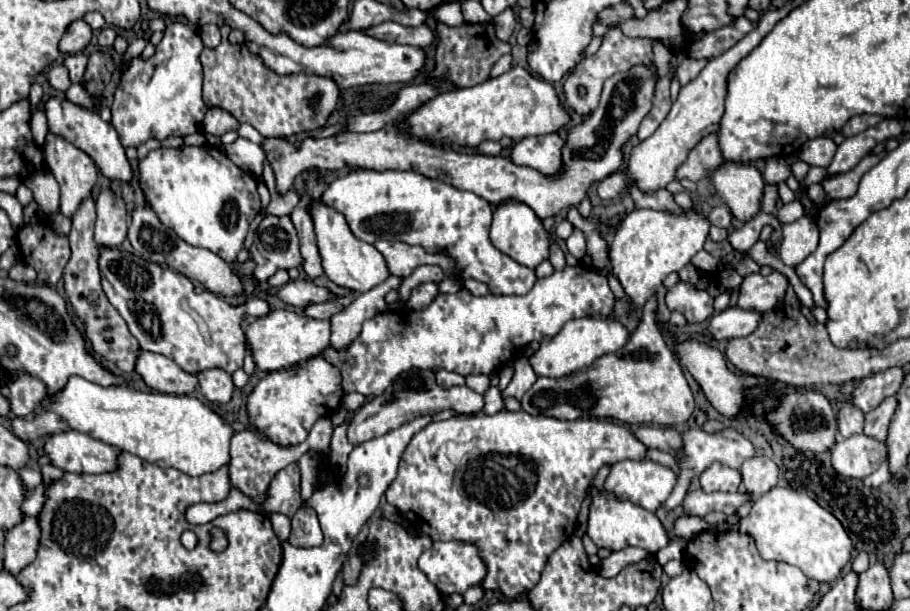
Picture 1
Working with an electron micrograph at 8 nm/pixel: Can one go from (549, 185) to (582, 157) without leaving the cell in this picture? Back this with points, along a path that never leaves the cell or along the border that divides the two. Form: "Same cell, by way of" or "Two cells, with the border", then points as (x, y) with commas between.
Same cell, by way of (581, 160)

